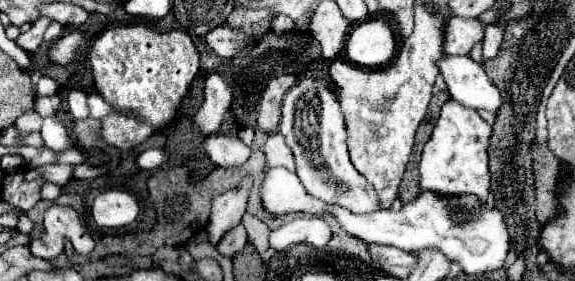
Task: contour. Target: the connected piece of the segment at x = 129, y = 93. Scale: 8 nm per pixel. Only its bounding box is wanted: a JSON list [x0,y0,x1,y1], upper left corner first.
[90,26,200,150]

